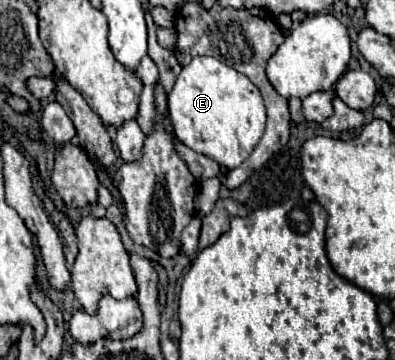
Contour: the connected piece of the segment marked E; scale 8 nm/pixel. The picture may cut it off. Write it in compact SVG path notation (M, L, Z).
M194 56L192 62L182 68L172 92L168 94L168 108L176 138L224 168L240 166L264 134L266 106L260 90L250 82L250 78L214 56Z

